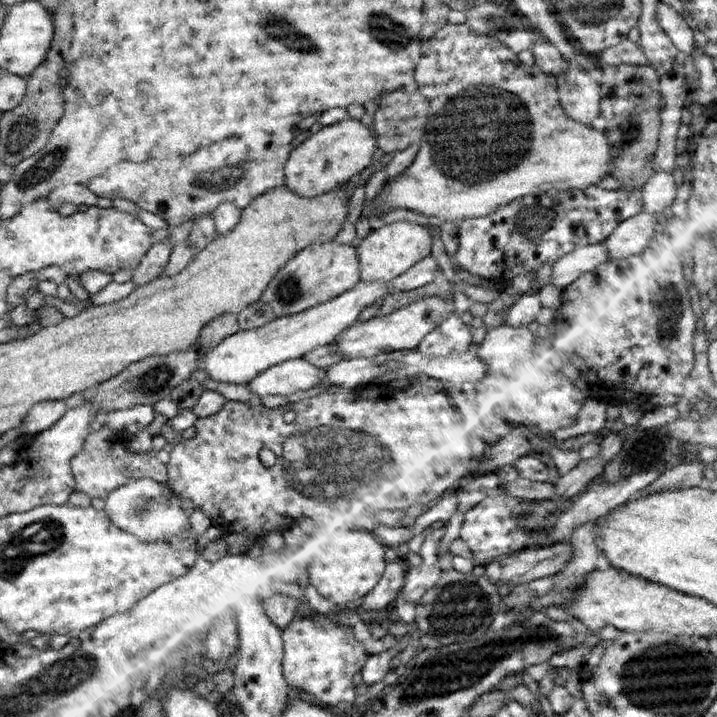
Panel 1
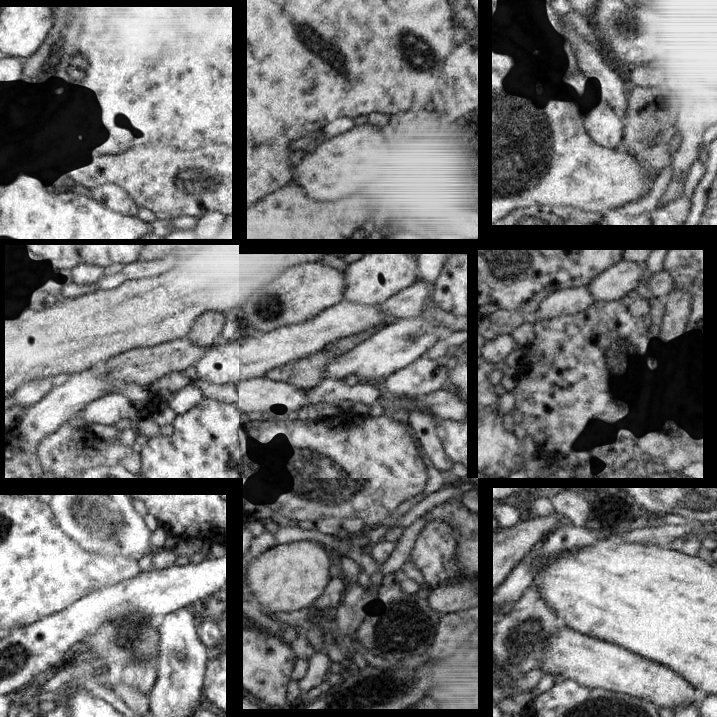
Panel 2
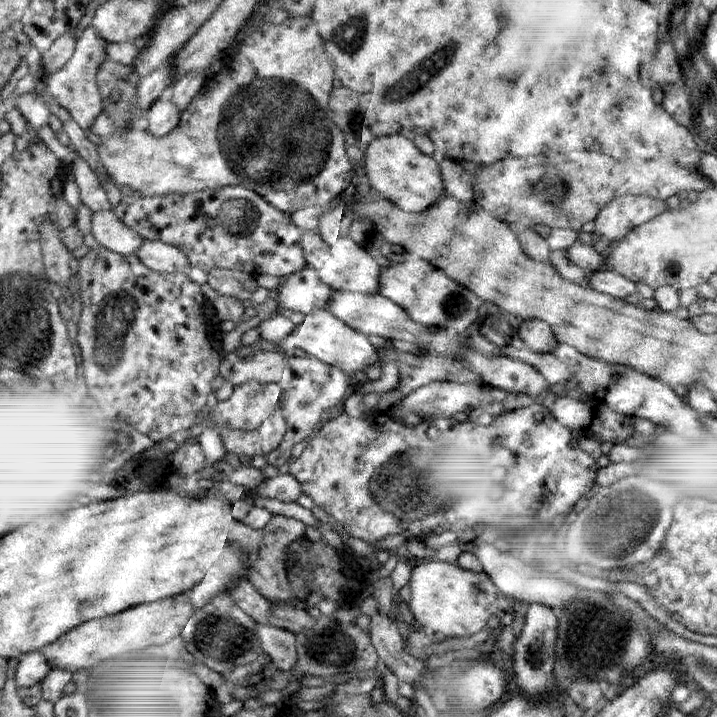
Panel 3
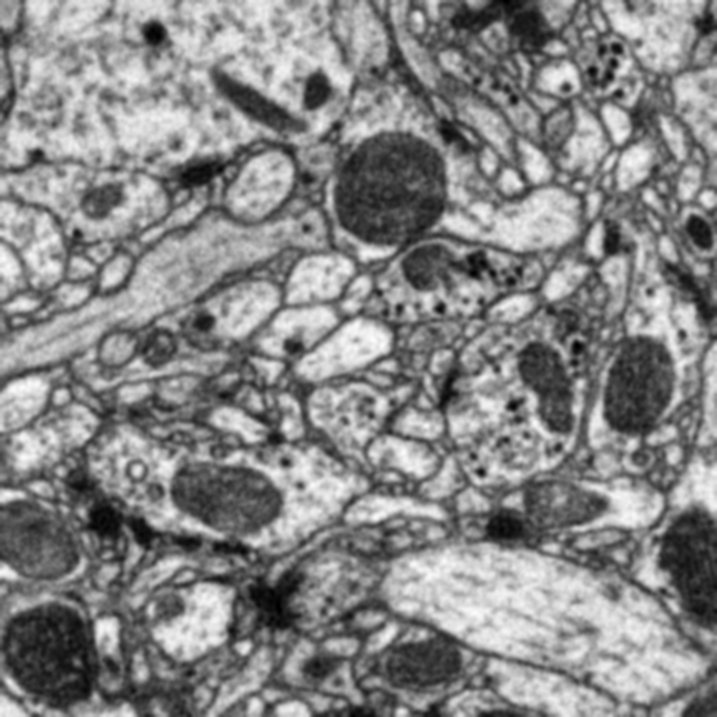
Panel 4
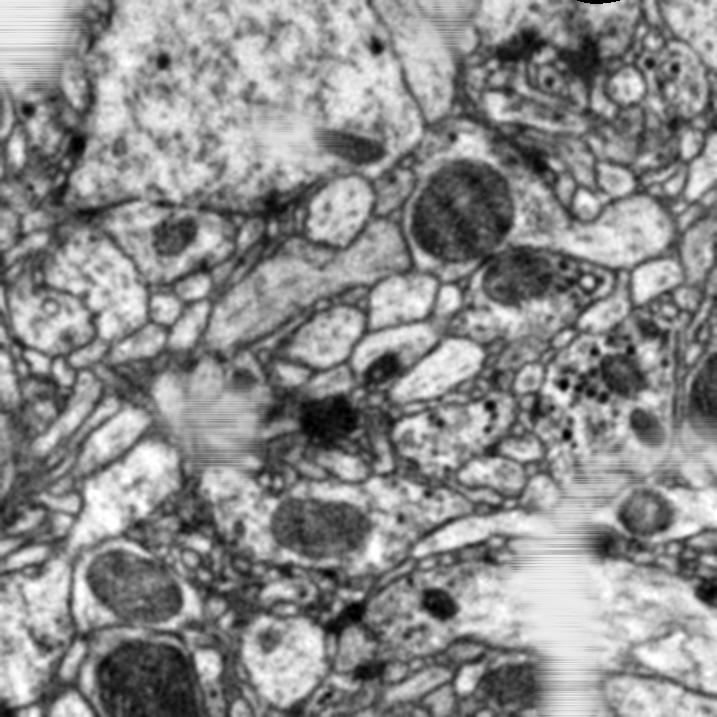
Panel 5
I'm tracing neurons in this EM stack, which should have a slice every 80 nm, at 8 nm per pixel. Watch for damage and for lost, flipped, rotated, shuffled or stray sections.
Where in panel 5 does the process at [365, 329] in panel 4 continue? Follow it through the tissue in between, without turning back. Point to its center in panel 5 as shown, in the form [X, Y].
[458, 359]

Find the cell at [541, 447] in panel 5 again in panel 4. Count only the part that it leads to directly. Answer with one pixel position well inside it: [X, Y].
[407, 422]

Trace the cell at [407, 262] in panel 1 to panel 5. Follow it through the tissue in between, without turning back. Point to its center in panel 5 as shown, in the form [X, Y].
[407, 297]

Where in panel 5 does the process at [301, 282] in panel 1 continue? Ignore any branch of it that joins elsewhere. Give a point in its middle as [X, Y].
[326, 340]

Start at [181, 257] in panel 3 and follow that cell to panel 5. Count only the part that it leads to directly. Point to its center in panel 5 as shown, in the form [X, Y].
[601, 317]

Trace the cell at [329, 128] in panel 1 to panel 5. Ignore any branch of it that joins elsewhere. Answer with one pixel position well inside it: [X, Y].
[337, 212]

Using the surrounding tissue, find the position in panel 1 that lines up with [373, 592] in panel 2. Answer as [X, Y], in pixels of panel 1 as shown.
[426, 578]

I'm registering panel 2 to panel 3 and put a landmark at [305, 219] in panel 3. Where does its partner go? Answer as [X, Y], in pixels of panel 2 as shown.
[438, 259]

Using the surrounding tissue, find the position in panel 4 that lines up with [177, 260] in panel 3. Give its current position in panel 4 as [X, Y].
[486, 314]

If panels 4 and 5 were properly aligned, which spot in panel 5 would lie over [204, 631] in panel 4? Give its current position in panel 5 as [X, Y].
[307, 664]

